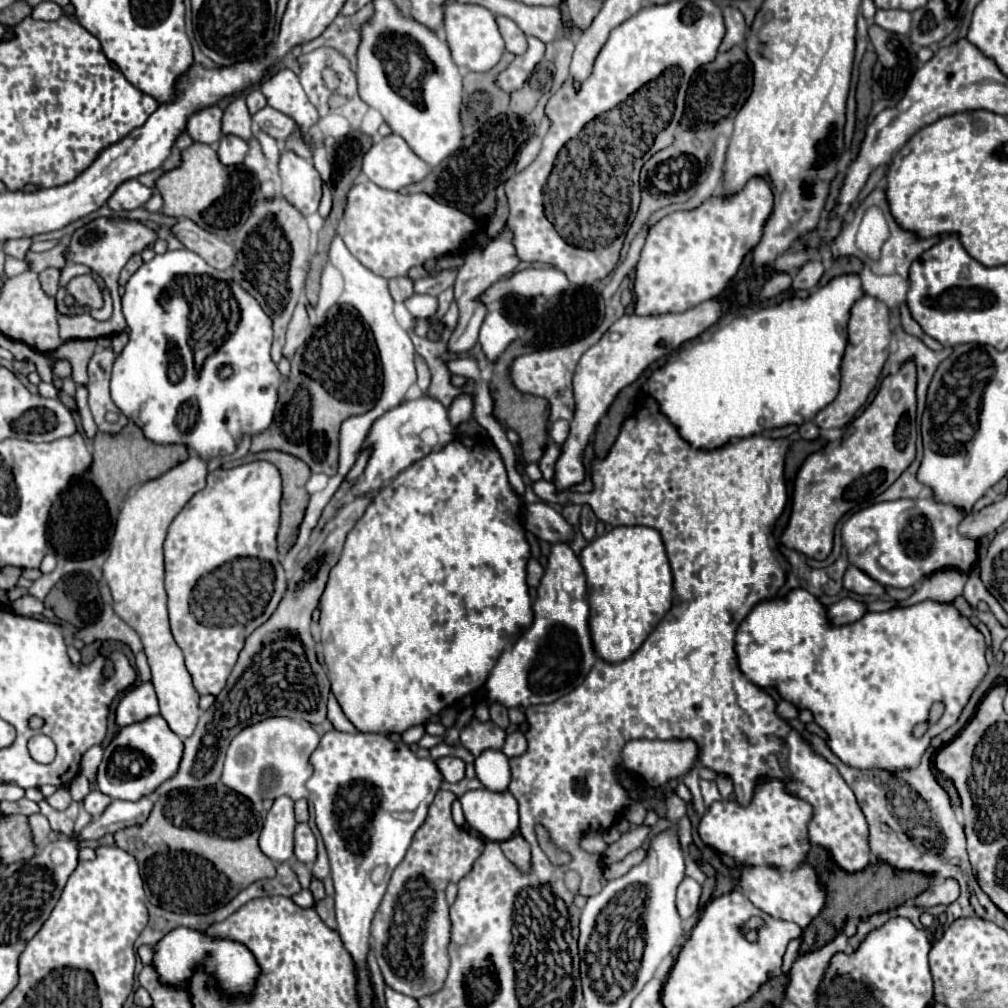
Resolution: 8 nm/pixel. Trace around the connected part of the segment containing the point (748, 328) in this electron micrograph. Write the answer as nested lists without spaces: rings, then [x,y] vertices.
[[[847,273],[833,277],[825,287],[809,293],[807,299],[785,299],[778,305],[737,315],[657,369],[649,377],[649,393],[659,401],[661,411],[679,429],[681,437],[699,449],[715,449],[729,443],[729,439],[757,435],[789,423],[801,425],[813,421],[837,397],[839,365],[847,347],[849,311],[863,293],[861,277]]]

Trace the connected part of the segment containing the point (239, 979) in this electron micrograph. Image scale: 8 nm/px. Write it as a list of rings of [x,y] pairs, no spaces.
[[[187,927],[173,929],[155,945],[155,959],[151,965],[161,975],[161,981],[169,983],[169,985],[187,983],[191,979],[191,975],[195,973],[195,969],[205,965],[205,971],[215,975],[219,979],[223,991],[227,991],[229,995],[237,995],[237,993],[251,995],[251,991],[255,987],[255,979],[259,975],[259,965],[247,947],[243,947],[241,943],[235,943],[235,941],[207,937],[201,931],[193,931]]]

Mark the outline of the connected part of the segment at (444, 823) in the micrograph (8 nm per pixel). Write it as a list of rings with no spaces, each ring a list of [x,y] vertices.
[[[437,791],[429,807],[429,815],[417,829],[405,859],[393,871],[389,887],[371,923],[375,957],[385,983],[415,999],[439,991],[447,979],[451,923],[445,887],[449,881],[457,883],[465,877],[479,857],[479,839],[473,839],[469,831],[453,823],[453,801],[455,795],[451,791]]]

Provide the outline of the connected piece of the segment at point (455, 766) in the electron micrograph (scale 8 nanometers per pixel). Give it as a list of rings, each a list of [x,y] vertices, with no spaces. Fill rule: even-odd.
[[[441,757],[435,763],[437,763],[437,769],[443,775],[443,781],[447,781],[447,783],[457,783],[465,777],[465,763],[461,759]]]

